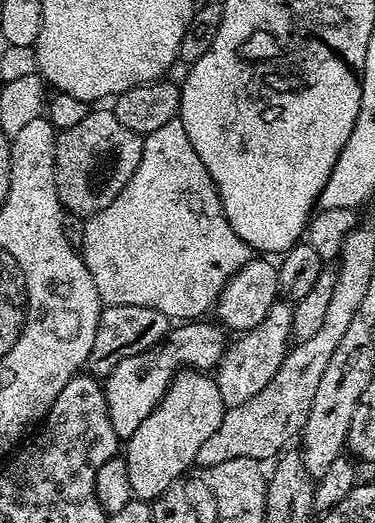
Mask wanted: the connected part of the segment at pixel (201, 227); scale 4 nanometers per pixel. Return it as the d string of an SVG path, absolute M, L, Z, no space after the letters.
M180 119L167 122L167 126L159 126L159 130L150 132L142 139L139 166L135 166L135 174L131 174L127 186L115 198L115 202L111 202L111 206L107 206L103 210L99 210L94 216L88 217L84 224L85 233L81 236L81 244L79 240L79 251L81 259L85 261L87 270L95 282L95 290L101 295L102 301L106 305L151 306L151 310L159 310L159 314L168 316L173 322L192 322L204 317L205 311L208 308L210 311L216 305L223 286L227 286L230 278L251 259L250 248L241 241L239 234L235 234L235 230L231 230L231 226L221 209L219 194L211 182L211 174L207 174L203 162L199 162L199 154L195 154L191 142L187 138L187 130L183 130Z

